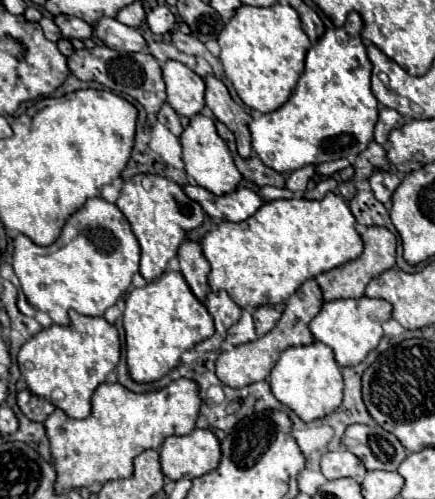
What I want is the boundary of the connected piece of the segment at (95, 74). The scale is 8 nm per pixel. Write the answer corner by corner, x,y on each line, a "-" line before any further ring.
94,46
92,50
84,48
78,52
72,52
68,56
68,68
76,78
80,78
84,82
98,82
116,94
134,98
146,110
148,126
156,124
156,114
162,108
162,104
166,102
166,96
164,96
164,80
162,80
160,64
156,62
156,58
152,54
138,52
138,54
124,56
122,52
110,50
108,46

